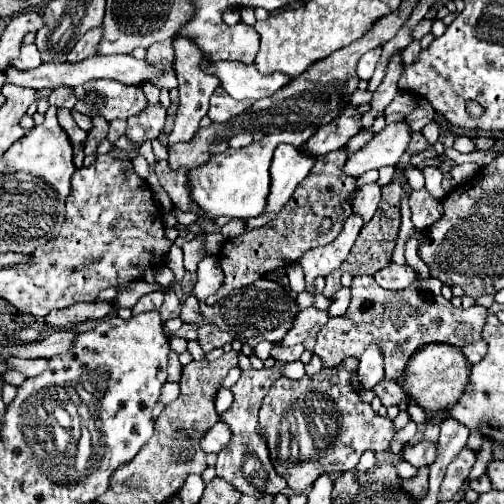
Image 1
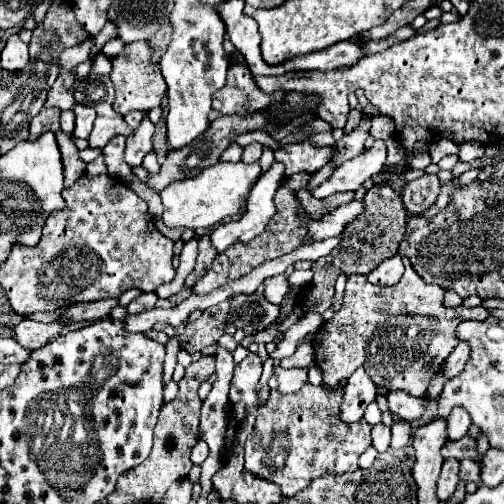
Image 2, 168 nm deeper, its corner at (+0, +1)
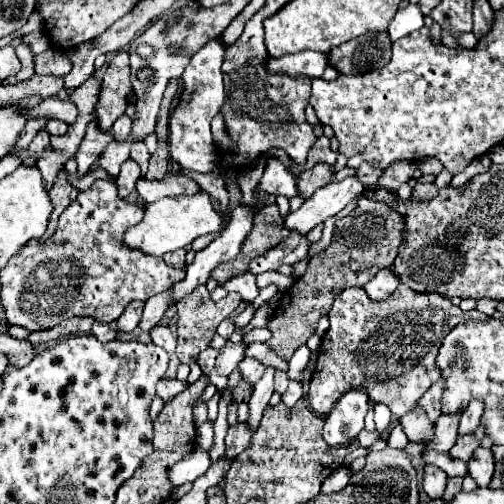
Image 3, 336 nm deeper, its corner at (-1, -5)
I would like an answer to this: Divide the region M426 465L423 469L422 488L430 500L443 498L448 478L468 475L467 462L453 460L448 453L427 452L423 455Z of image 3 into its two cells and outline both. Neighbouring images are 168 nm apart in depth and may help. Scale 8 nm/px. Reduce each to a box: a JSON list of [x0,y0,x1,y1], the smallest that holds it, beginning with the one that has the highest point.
[[423,452,468,477],[421,464,448,500]]

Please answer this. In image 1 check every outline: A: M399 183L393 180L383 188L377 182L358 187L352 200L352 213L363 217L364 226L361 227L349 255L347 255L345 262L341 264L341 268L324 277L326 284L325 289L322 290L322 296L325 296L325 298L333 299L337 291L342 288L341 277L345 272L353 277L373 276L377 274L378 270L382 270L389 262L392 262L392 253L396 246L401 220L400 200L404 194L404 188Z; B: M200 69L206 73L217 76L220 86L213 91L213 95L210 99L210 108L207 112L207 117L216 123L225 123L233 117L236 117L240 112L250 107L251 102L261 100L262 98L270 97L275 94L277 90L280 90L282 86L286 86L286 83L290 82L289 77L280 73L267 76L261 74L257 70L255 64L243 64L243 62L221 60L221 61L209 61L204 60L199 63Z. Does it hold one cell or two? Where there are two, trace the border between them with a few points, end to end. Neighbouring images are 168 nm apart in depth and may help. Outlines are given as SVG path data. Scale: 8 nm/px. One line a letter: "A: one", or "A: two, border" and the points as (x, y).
A: two, border (382, 188), (380, 200), (373, 216), (364, 223)
B: two, border (220, 86), (232, 97), (250, 102)

